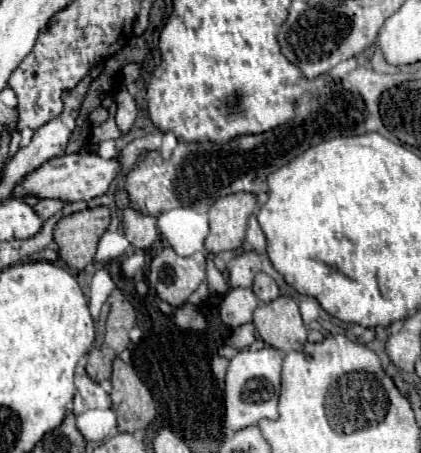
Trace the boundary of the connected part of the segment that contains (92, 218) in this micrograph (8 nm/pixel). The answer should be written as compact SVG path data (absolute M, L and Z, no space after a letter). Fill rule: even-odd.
M95 207L63 217L55 225L55 243L59 257L69 269L81 271L93 263L97 241L109 227L109 207Z

